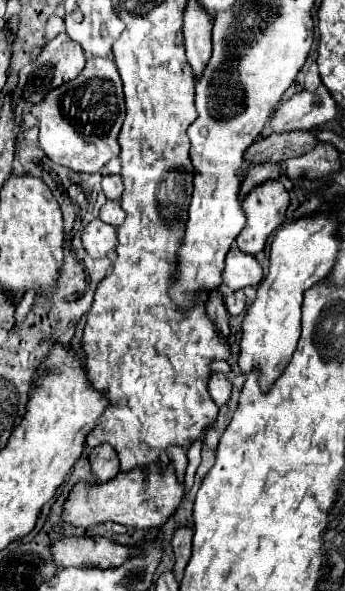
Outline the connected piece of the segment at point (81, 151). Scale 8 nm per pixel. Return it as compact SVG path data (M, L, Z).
M92 57L80 77L52 89L42 103L32 105L40 127L40 147L58 165L78 173L96 173L120 155L118 133L124 123L126 105L122 79L112 57Z

